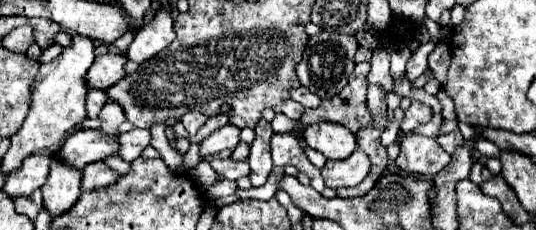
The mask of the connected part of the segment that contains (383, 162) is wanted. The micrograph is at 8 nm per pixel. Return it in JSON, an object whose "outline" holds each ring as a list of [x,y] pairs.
{"outline":[[[384,121],[384,125],[380,125],[380,129],[360,129],[360,133],[356,133],[358,149],[362,149],[368,155],[368,159],[372,161],[372,167],[370,167],[370,173],[364,179],[364,183],[360,183],[356,187],[340,189],[338,197],[360,197],[360,195],[368,193],[376,185],[380,175],[386,171],[388,155],[386,155],[386,147],[382,147],[382,143],[380,143],[380,135],[386,129],[386,125],[388,125],[388,121]]]}

